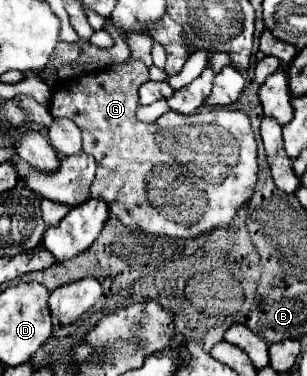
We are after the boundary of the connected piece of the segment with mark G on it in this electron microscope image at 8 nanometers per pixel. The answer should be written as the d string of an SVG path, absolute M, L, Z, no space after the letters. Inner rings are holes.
M124 62L116 70L88 72L72 80L58 80L52 86L52 100L48 104L50 114L54 118L70 118L84 136L82 150L96 158L98 168L90 186L90 196L102 198L108 204L110 218L118 218L130 230L170 238L196 238L216 228L226 228L240 206L250 200L256 184L256 140L248 116L240 110L222 108L190 116L164 114L154 124L144 124L136 118L138 88L144 82L148 82L148 68L138 62ZM188 148L194 148L192 158L188 158ZM202 174L206 174L206 184L200 180Z

